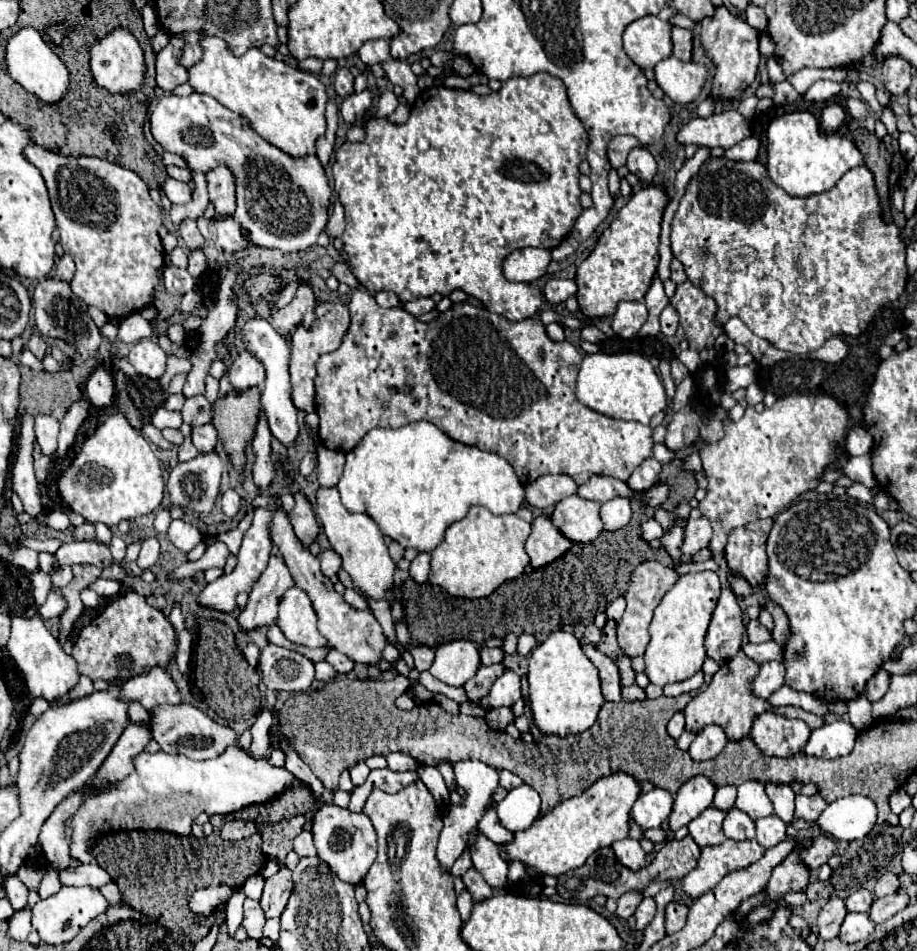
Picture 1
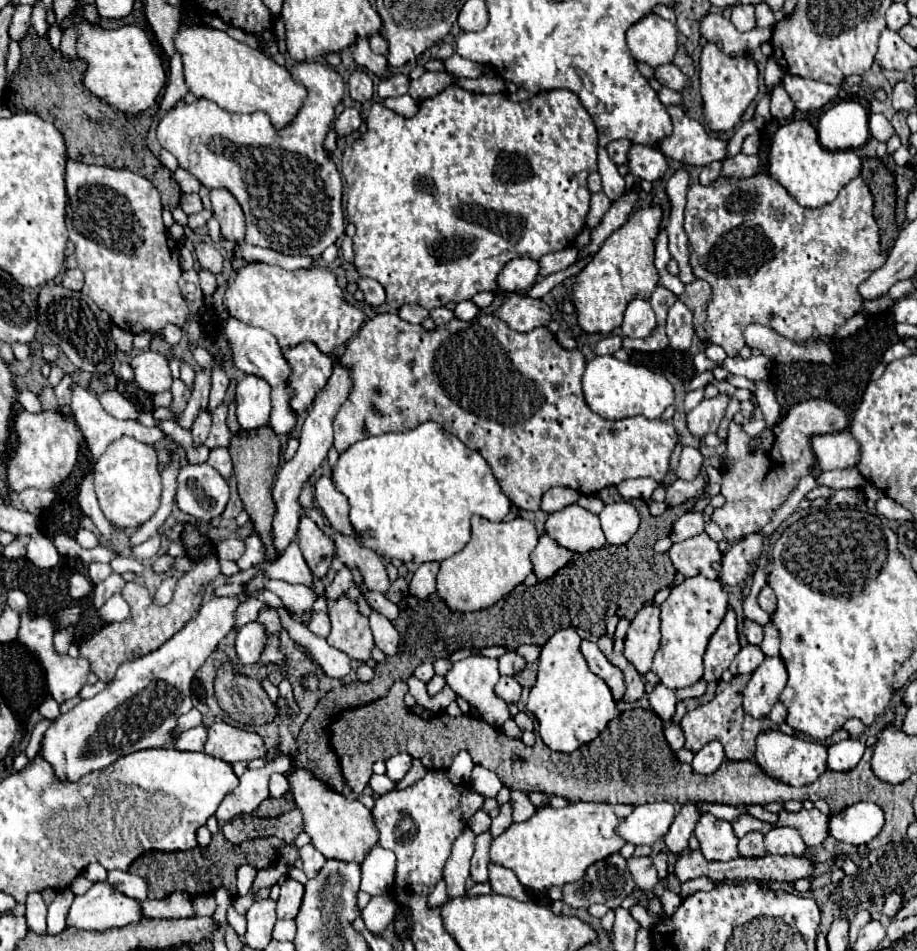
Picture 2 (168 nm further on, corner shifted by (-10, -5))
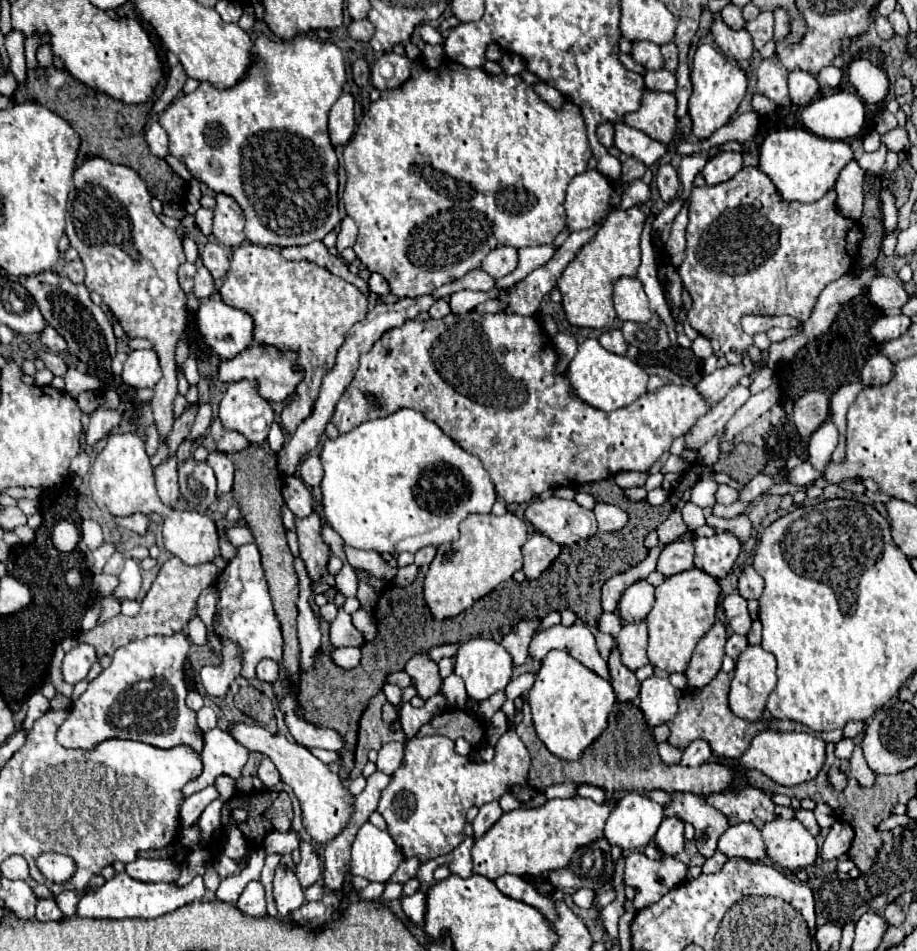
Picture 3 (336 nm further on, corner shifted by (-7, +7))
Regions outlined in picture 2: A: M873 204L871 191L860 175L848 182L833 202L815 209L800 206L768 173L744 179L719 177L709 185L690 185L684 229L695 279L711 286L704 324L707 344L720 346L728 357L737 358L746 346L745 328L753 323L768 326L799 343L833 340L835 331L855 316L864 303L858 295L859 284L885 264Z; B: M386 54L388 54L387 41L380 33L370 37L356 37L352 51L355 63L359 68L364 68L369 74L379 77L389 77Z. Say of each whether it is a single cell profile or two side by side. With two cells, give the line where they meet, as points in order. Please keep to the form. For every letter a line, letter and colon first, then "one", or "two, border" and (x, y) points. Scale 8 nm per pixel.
A: one
B: two, border (368, 37), (370, 49), (376, 54), (385, 56)

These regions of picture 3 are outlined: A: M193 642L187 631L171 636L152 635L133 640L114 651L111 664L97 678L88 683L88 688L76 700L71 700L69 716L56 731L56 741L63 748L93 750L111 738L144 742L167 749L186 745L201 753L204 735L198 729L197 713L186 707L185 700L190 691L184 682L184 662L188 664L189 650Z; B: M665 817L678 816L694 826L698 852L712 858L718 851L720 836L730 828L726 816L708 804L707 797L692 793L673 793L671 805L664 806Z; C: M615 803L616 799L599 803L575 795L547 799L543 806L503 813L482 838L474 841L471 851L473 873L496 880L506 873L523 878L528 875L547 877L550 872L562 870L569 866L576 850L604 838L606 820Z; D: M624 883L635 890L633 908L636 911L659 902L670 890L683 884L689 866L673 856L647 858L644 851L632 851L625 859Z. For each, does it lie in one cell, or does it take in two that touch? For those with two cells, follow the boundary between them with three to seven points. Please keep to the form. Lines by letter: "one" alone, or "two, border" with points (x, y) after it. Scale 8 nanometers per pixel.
A: one
B: one
C: one
D: one

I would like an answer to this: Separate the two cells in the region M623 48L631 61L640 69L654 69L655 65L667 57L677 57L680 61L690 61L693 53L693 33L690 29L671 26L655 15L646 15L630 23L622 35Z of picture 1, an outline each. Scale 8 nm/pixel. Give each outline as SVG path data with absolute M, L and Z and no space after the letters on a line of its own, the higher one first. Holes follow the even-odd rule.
M646 15L630 23L622 35L623 48L640 69L654 69L655 65L673 56L672 26L655 15Z
M672 27L673 56L680 61L690 61L693 53L693 33L690 29L683 27Z

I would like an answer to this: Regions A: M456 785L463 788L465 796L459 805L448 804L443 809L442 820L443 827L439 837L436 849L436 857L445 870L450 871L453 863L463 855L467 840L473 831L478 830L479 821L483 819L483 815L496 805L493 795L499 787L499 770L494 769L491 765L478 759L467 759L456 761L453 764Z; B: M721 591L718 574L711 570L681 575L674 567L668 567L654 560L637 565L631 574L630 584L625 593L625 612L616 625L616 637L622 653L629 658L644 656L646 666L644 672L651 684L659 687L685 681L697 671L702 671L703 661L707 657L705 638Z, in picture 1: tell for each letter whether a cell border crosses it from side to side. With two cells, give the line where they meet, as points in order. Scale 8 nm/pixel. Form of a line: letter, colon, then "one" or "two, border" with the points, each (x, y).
A: one
B: two, border (682, 575), (653, 609), (648, 627), (650, 638), (644, 650), (644, 655)

